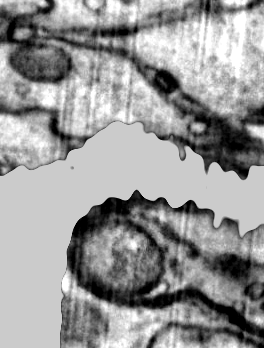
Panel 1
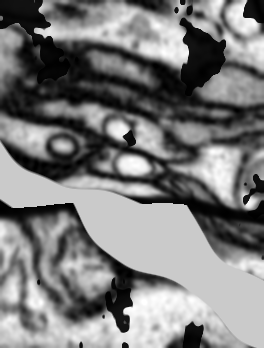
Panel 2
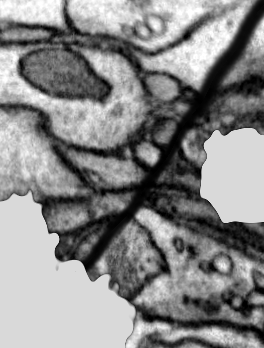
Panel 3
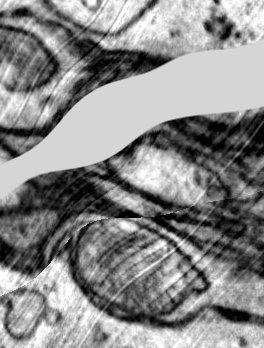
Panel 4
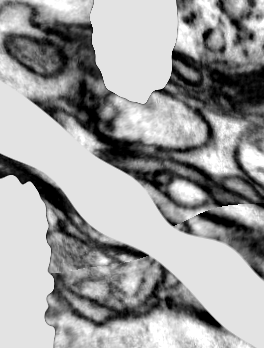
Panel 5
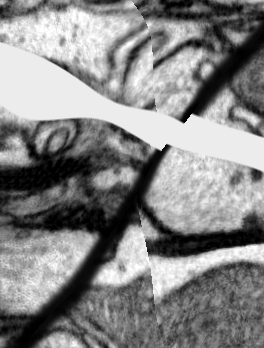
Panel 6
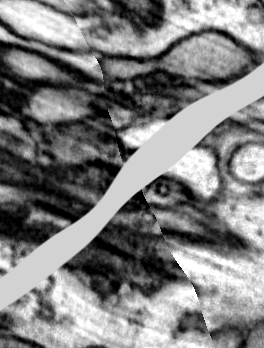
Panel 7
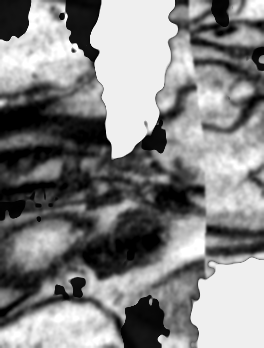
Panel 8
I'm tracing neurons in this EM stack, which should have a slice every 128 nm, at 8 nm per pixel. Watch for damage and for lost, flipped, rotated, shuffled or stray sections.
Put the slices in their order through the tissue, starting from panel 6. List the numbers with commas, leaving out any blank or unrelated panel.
6, 8, 1, 3, 4, 5, 2, 7

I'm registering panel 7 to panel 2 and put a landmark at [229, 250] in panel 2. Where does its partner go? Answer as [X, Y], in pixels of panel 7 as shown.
[214, 270]

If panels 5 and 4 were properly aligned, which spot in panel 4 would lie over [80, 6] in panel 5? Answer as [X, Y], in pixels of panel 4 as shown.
[49, 16]

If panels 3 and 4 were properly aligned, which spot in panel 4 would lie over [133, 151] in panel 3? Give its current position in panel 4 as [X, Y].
[121, 174]

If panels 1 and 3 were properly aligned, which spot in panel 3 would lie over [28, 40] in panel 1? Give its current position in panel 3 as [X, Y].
[46, 49]

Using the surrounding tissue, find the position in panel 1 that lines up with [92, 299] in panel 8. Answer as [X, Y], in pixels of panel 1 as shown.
[171, 318]

